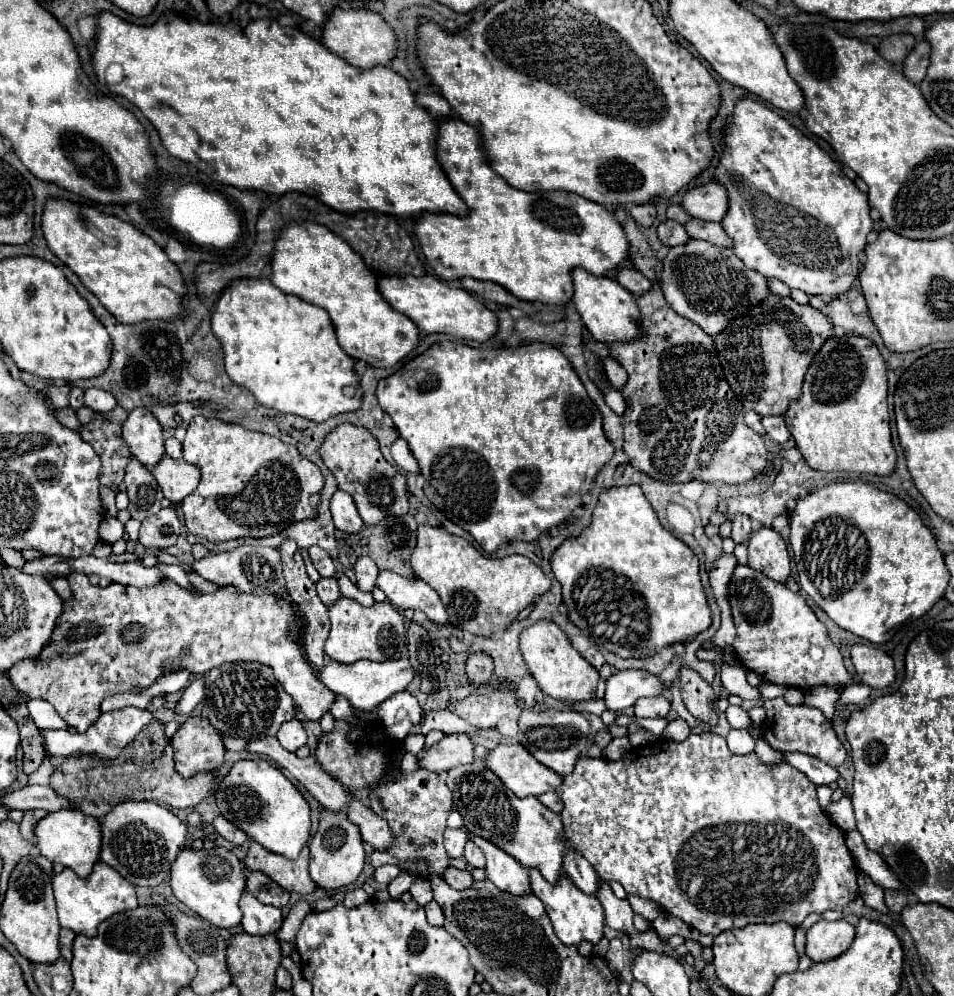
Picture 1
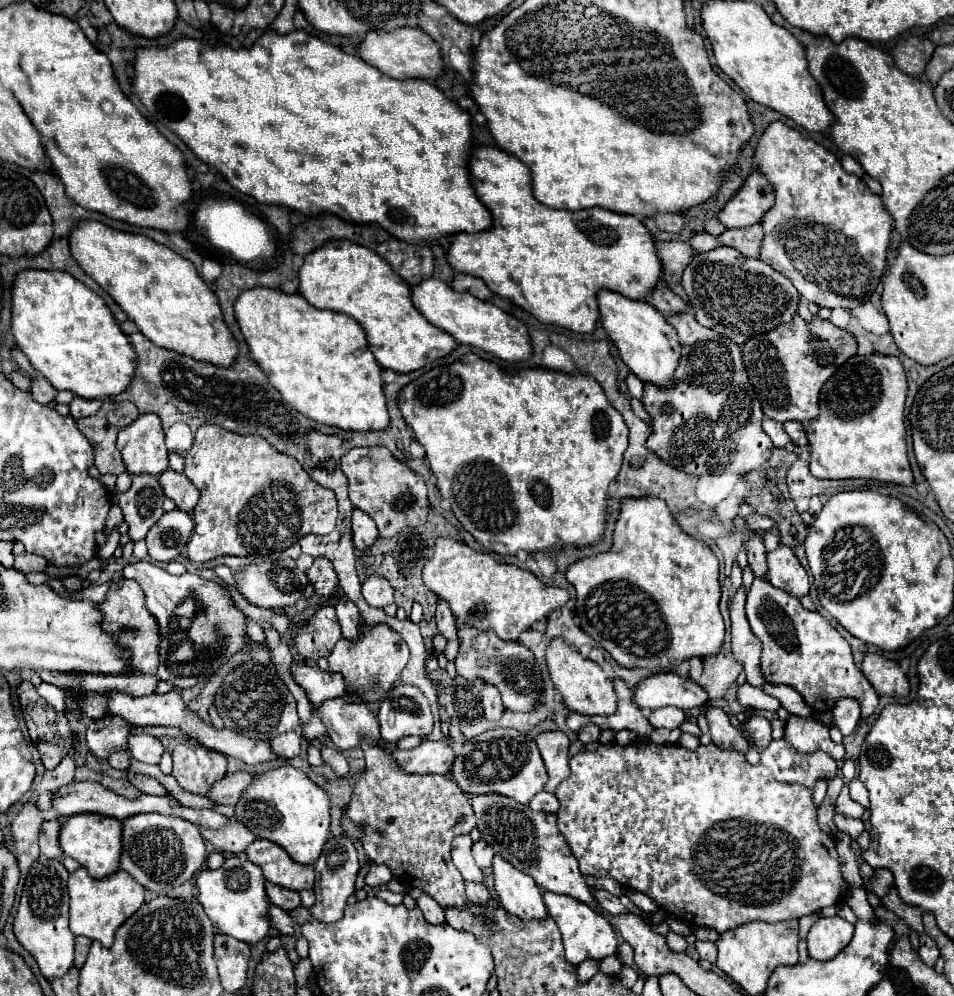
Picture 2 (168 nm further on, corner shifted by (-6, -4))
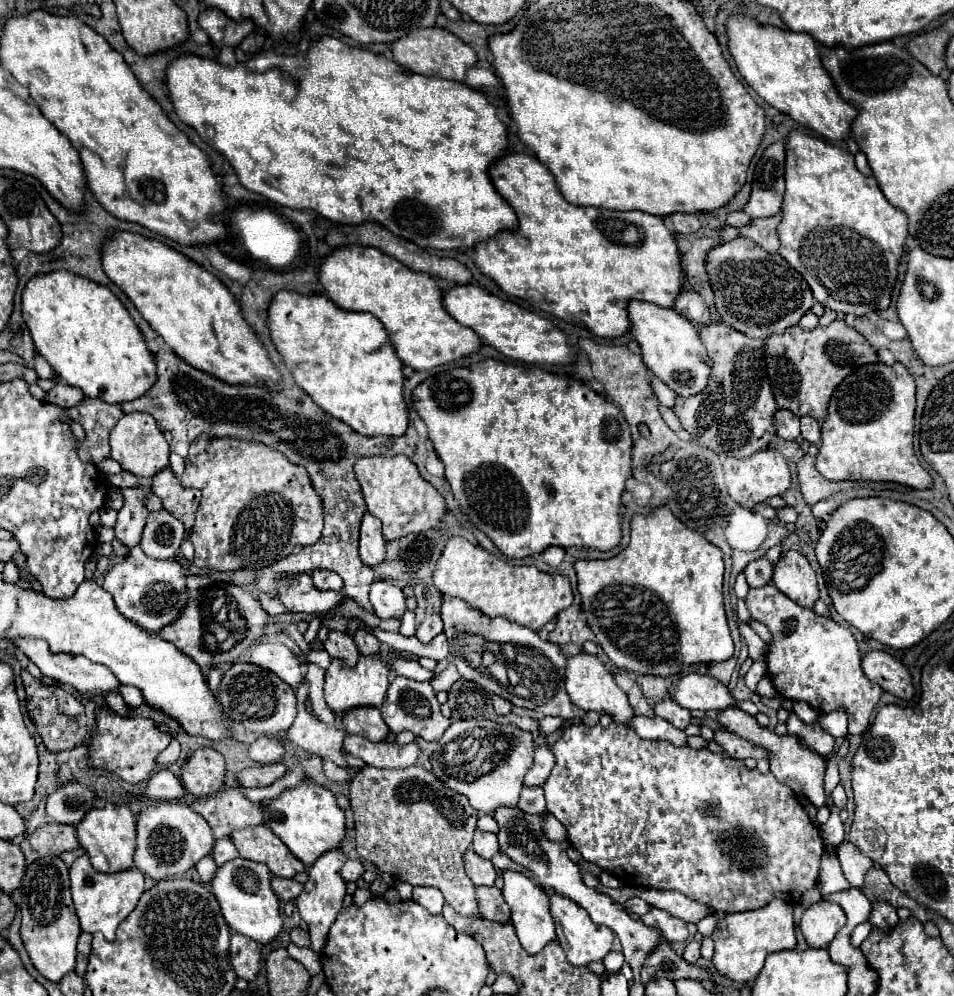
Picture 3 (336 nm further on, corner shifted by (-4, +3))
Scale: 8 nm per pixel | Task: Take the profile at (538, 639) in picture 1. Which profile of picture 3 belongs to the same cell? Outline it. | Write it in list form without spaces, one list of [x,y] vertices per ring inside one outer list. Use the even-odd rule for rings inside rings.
[[[585,652],[571,656],[567,660],[565,686],[567,686],[567,692],[571,696],[571,702],[583,710],[595,710],[599,714],[611,714],[611,718],[615,722],[623,722],[623,724],[629,724],[631,718],[635,716],[633,708],[627,700],[627,694],[615,684],[613,674],[603,666],[603,662],[597,656],[591,656]]]

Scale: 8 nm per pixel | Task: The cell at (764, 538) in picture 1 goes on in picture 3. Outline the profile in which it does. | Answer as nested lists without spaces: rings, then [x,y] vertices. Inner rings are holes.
[[[785,552],[785,556],[775,564],[773,584],[779,592],[791,598],[795,604],[803,608],[813,608],[819,600],[819,588],[815,570],[807,562],[807,558],[799,552]]]

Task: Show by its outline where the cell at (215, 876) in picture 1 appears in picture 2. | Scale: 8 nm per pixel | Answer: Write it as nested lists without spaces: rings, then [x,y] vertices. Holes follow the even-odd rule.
[[[239,857],[225,859],[221,869],[203,869],[197,875],[197,901],[205,909],[211,923],[225,935],[231,935],[245,943],[257,943],[269,933],[269,899],[265,895],[265,877],[255,863],[241,861]]]

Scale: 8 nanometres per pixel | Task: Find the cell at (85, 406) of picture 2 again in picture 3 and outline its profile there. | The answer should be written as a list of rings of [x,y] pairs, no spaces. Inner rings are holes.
[[[57,384],[53,386],[47,394],[45,394],[45,402],[61,406],[61,408],[71,408],[75,406],[79,400],[83,400],[83,392],[79,392],[79,388],[69,386],[69,384]]]

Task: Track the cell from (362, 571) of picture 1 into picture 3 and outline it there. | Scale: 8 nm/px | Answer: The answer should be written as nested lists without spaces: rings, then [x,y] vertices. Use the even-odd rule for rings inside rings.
[[[377,580],[375,586],[371,586],[371,606],[375,616],[379,616],[381,620],[387,618],[403,618],[405,614],[405,594],[401,592],[401,588],[393,582],[383,582]]]

